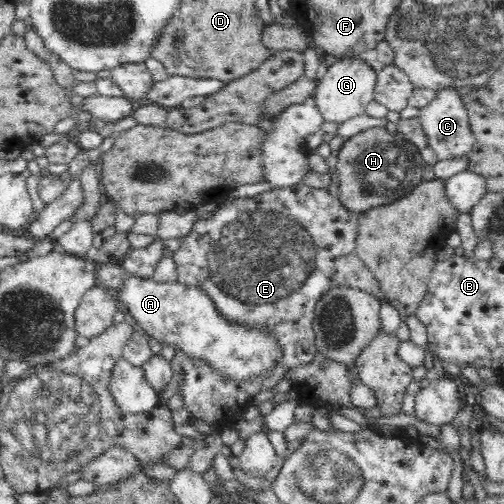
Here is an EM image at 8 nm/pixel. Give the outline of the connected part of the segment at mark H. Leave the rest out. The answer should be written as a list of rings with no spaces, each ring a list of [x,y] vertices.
[[[384,126],[369,128],[346,139],[337,157],[337,173],[340,179],[340,191],[337,198],[352,213],[360,214],[370,211],[372,208],[392,204],[406,198],[424,182],[423,172],[426,164],[421,150],[400,133],[390,133]]]

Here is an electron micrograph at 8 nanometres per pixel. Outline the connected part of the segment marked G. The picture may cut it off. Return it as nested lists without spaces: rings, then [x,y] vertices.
[[[356,53],[339,57],[331,65],[324,65],[326,74],[317,84],[315,94],[312,96],[315,105],[325,122],[337,124],[345,123],[355,116],[366,114],[366,107],[375,100],[376,71],[364,60],[362,55]]]

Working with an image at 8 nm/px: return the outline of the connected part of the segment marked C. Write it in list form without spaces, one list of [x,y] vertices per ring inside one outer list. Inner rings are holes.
[[[446,86],[436,90],[432,102],[428,102],[419,111],[422,128],[428,137],[428,143],[438,157],[438,160],[458,160],[469,158],[470,152],[476,146],[476,137],[469,125],[468,109],[462,100],[462,94],[455,86]]]

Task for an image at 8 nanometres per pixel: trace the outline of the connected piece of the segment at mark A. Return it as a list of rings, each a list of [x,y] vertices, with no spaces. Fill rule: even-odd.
[[[130,276],[124,288],[115,294],[133,324],[140,325],[147,335],[158,342],[171,344],[188,356],[207,360],[226,378],[254,380],[270,370],[280,357],[280,347],[274,337],[228,323],[212,300],[198,288],[187,288],[178,282],[158,284],[150,279]]]

